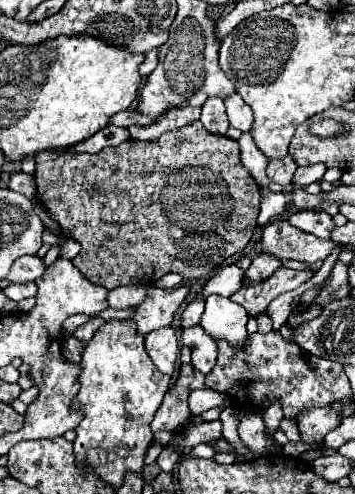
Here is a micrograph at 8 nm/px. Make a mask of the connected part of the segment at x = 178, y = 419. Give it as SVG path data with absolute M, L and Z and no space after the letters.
M183 365L181 375L173 389L166 393L159 411L155 413L155 419L151 421L151 431L175 431L179 425L183 425L187 419L191 419L191 411L188 405L188 397L191 390L189 383L193 381L193 365Z

